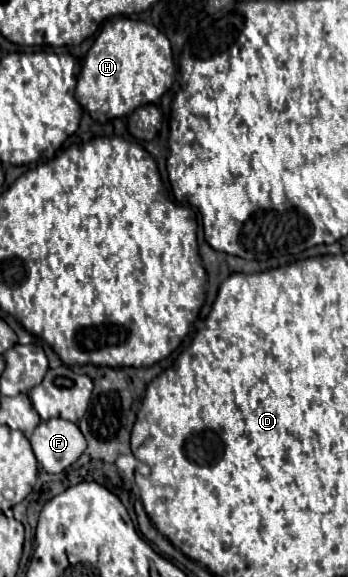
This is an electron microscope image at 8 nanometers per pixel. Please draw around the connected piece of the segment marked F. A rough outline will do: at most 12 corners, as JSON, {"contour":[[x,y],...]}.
{"contour":[[65,419],[39,423],[29,441],[47,473],[61,473],[87,447]]}

